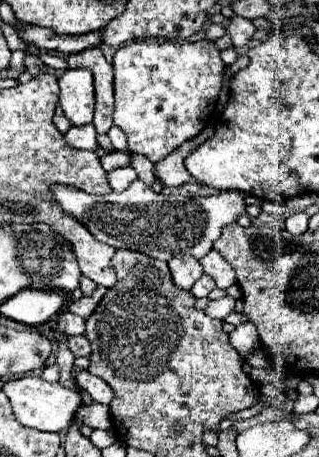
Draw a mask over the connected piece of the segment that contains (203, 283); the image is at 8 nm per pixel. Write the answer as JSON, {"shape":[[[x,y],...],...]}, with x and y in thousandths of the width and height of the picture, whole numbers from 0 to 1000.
{"shape":[[[630,602],[630,606],[611,615],[599,641],[605,641],[611,650],[649,650],[668,632],[674,632],[674,615],[668,615],[655,602]]]}

